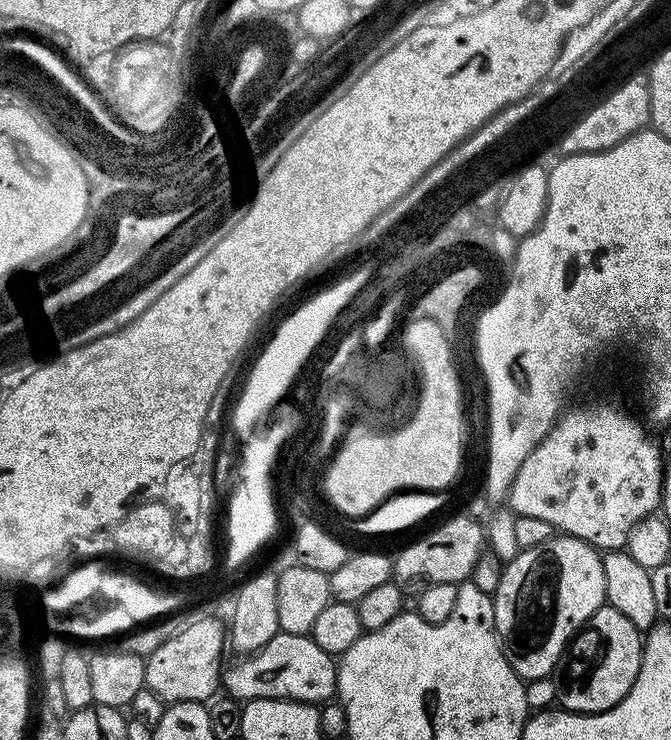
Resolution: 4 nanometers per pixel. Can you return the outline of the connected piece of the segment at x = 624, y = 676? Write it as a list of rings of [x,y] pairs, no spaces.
[[[610,607],[599,608],[584,627],[572,637],[568,647],[560,655],[560,663],[557,664],[554,673],[556,682],[556,700],[559,707],[566,712],[581,712],[581,714],[598,714],[618,706],[626,694],[630,694],[630,686],[634,686],[634,678],[638,678],[638,670],[642,666],[642,654],[644,653],[644,641],[641,629],[625,618],[618,610]]]

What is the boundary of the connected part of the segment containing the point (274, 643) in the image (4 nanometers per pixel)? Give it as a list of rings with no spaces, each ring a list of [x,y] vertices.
[[[279,631],[257,652],[236,661],[237,664],[222,676],[223,687],[228,687],[227,695],[233,700],[297,700],[320,706],[336,696],[337,661],[322,650],[311,635],[295,636]]]

